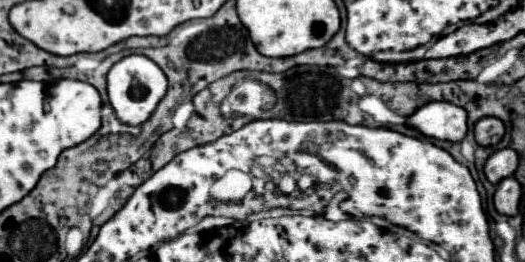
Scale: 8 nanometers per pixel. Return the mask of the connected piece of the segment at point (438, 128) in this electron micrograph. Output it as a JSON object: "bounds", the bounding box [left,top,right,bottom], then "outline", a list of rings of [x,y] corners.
{"bounds":[407,102,467,142],"outline":[[[429,102],[407,116],[407,124],[427,138],[461,142],[467,134],[467,112],[451,102]]]}

